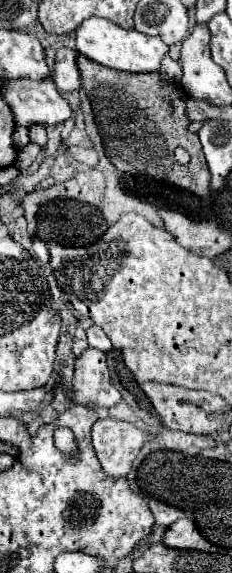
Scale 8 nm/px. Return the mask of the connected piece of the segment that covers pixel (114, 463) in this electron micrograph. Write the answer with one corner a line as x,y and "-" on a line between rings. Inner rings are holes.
99,419
93,425
93,447
99,463
111,477
125,477
151,433
119,419

